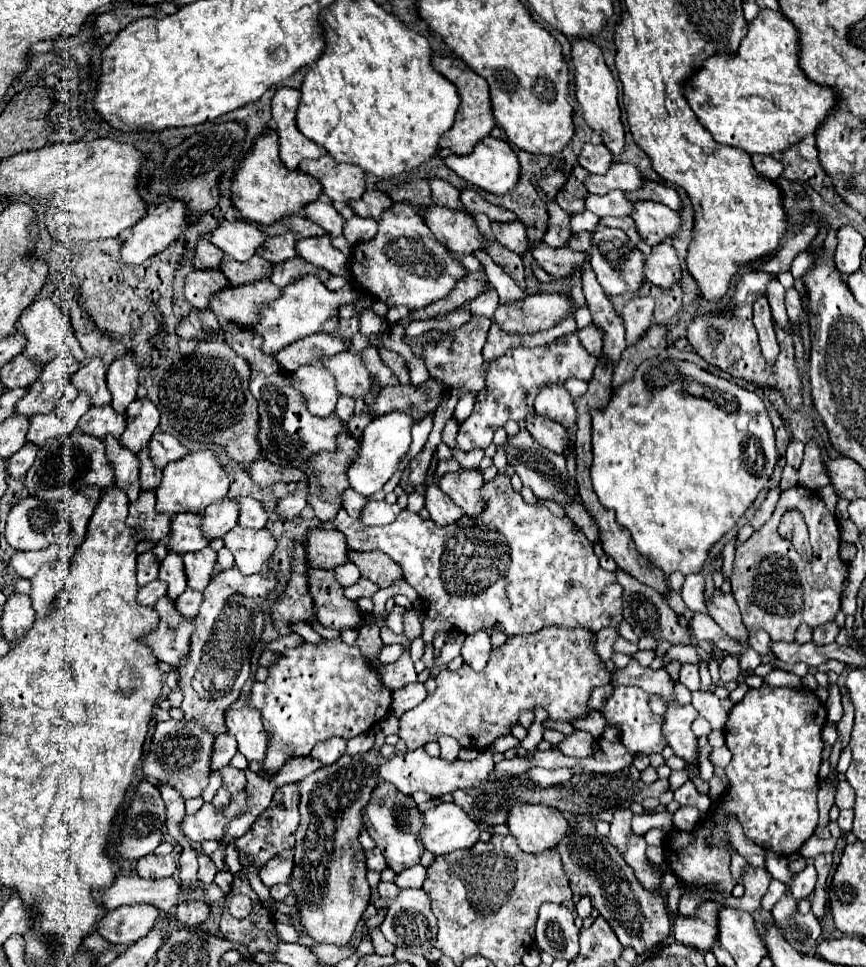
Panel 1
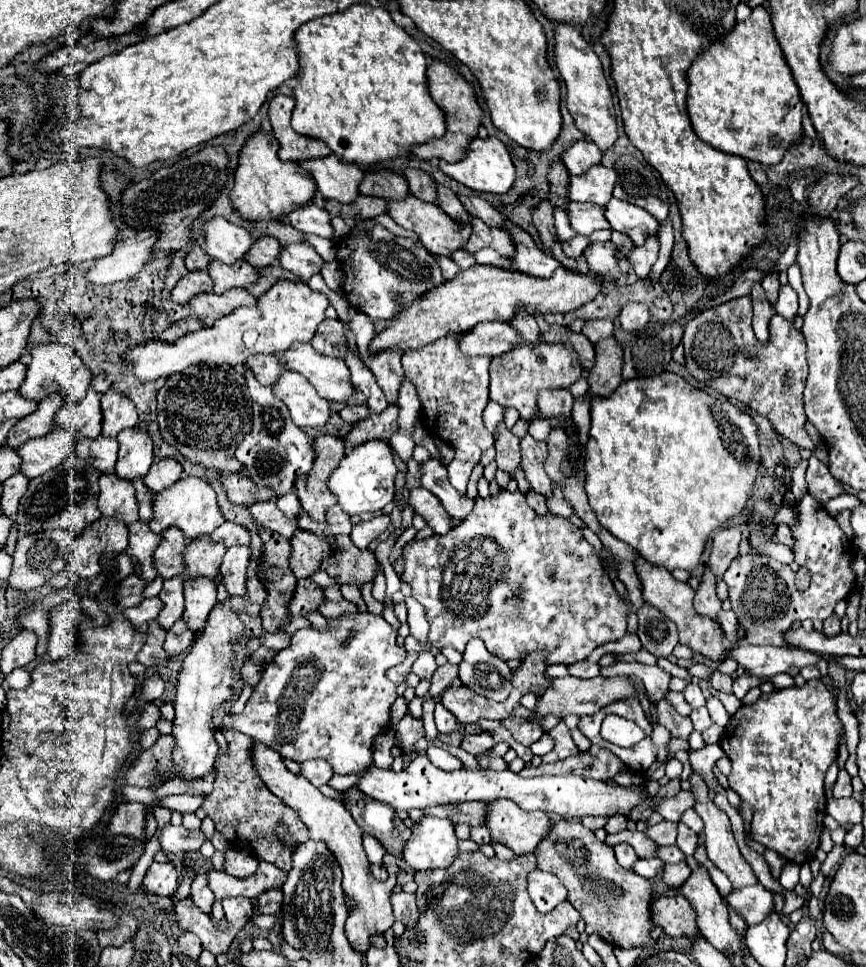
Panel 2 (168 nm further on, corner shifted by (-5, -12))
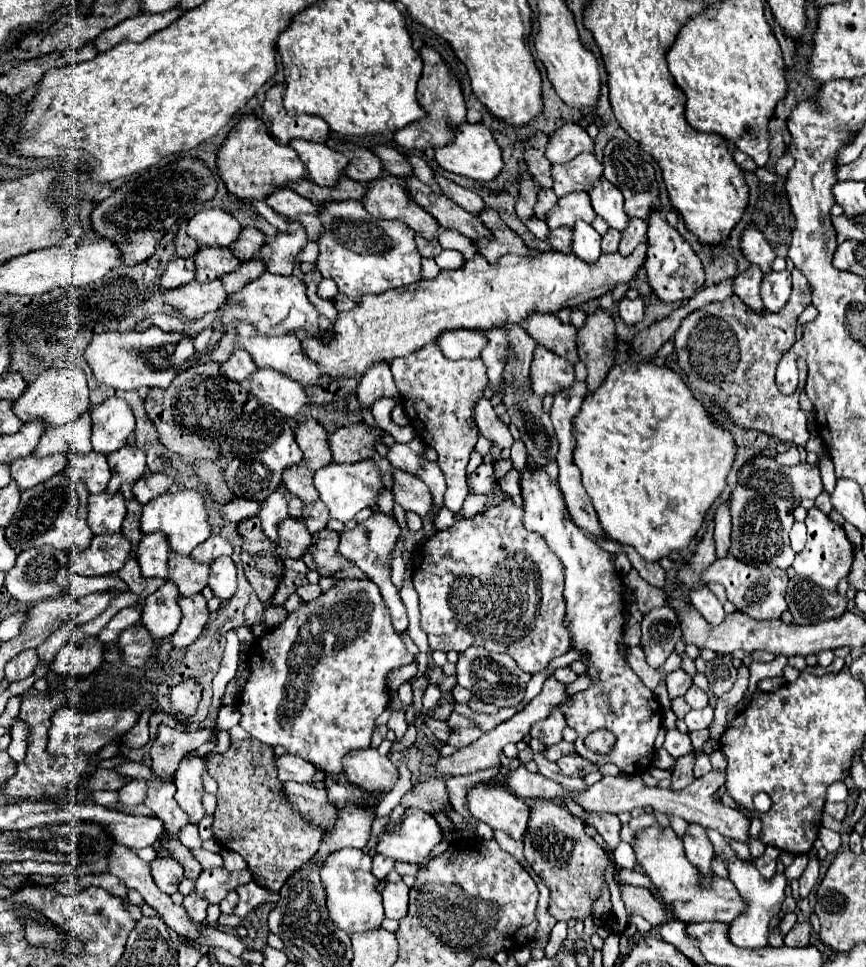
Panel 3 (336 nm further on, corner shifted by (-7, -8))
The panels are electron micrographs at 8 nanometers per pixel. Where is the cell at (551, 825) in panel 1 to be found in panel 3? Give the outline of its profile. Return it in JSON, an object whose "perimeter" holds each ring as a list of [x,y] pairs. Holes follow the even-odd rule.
{"perimeter":[[[480,784],[472,786],[468,790],[468,808],[474,818],[486,822],[492,830],[502,830],[514,840],[524,838],[530,806],[506,788],[486,788]]]}

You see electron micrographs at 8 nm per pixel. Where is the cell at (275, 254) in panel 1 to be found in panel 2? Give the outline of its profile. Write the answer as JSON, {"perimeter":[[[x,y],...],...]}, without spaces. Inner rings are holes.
{"perimeter":[[[260,236],[248,250],[248,254],[244,256],[244,260],[248,264],[252,264],[254,268],[264,268],[270,266],[272,262],[276,262],[278,258],[278,250],[282,250],[282,246],[278,244],[276,238],[272,236]]]}

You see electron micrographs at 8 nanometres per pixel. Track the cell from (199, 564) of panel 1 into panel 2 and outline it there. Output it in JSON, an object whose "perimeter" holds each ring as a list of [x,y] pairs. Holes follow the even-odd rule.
{"perimeter":[[[184,582],[184,622],[186,626],[196,634],[198,630],[204,628],[210,610],[216,604],[216,586],[214,582]]]}

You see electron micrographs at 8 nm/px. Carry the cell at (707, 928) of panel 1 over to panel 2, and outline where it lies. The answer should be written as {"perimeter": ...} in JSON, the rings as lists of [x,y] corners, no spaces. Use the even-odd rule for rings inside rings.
{"perimeter":[[[654,898],[650,902],[650,922],[654,926],[660,926],[672,938],[684,936],[694,940],[696,936],[700,936],[698,928],[694,926],[694,912],[690,910],[686,898]]]}

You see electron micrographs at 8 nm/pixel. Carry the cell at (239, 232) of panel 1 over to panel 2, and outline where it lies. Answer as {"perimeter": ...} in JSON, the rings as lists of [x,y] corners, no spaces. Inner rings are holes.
{"perimeter":[[[214,216],[212,220],[204,222],[202,228],[204,228],[204,242],[200,244],[200,248],[212,260],[220,260],[226,264],[240,260],[254,242],[242,226],[230,224],[222,216]]]}

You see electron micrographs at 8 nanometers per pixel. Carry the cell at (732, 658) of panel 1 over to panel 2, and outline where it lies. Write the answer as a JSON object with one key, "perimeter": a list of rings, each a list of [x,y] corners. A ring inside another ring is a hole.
{"perimeter":[[[714,672],[712,678],[710,678],[710,684],[714,690],[720,690],[720,692],[726,692],[726,694],[732,694],[732,676],[728,674],[722,674],[722,672]]]}

